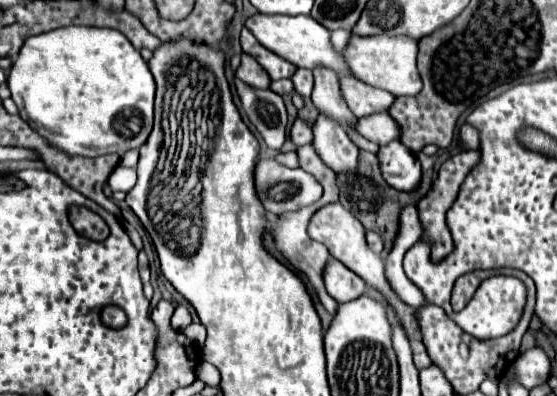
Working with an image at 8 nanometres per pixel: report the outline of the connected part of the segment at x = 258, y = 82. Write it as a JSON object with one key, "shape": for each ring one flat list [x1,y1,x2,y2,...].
{"shape":[[241,54,241,64,239,64,235,76,253,88,269,88,269,84,271,84,267,72,249,54]]}

